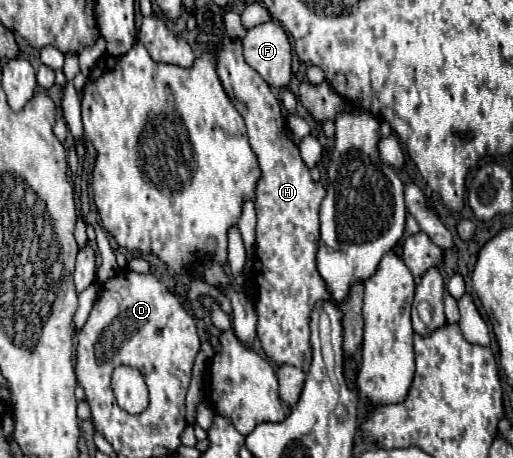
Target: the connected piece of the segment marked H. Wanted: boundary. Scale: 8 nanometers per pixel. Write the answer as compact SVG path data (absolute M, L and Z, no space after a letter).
M225 39L221 49L217 51L217 73L219 79L235 105L235 109L243 115L247 125L247 135L253 153L257 155L261 167L261 179L255 189L255 209L257 209L257 241L255 241L255 279L259 285L259 297L255 303L257 313L257 335L267 357L277 365L295 365L303 371L311 365L311 311L317 301L329 301L331 293L317 271L317 247L319 247L319 207L325 197L325 189L321 183L315 183L309 175L309 167L303 163L299 155L299 147L289 139L285 119L281 113L281 105L277 97L271 93L265 79L245 63L241 43L233 39Z

